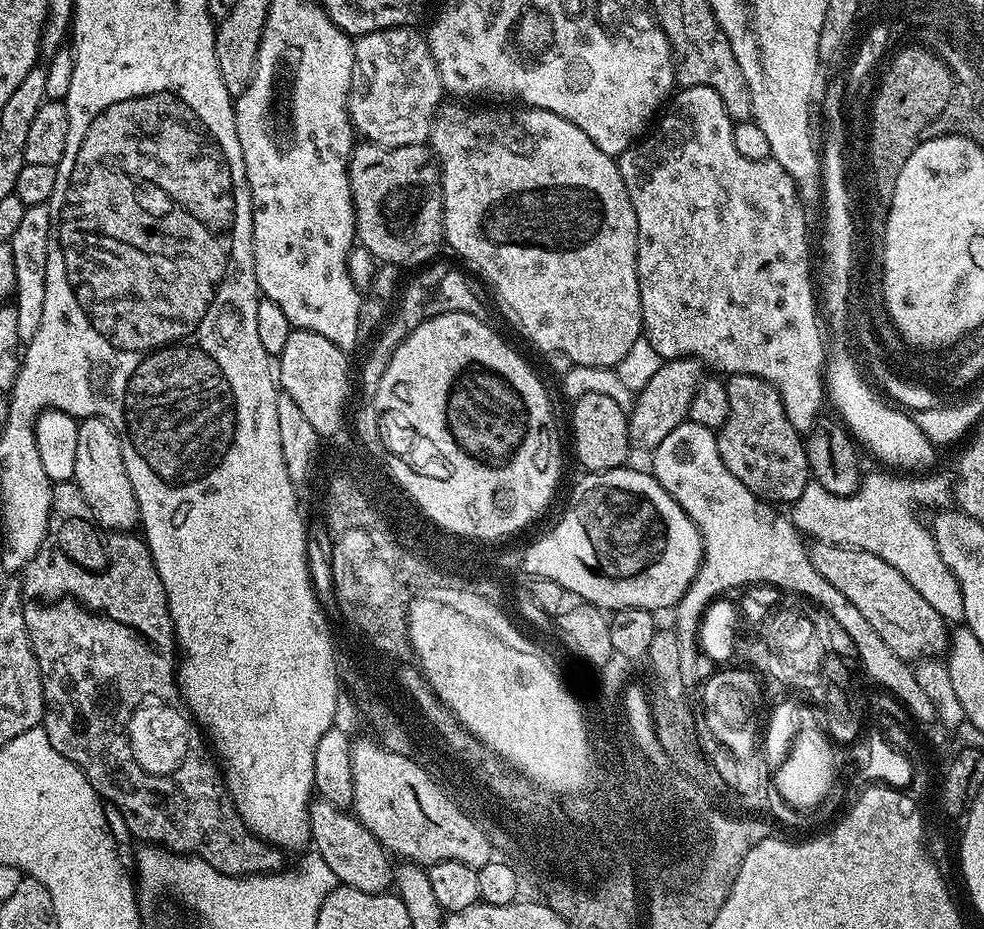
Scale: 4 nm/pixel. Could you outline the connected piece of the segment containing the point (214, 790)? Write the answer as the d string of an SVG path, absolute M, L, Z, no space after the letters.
M56 482L51 485L50 488L50 507L48 509L48 533L46 538L42 542L42 546L38 550L38 554L34 554L34 558L31 562L24 567L22 575L19 577L18 583L20 591L25 599L24 601L24 617L26 618L26 630L28 631L28 637L32 643L32 653L34 658L38 662L38 670L42 674L42 690L44 691L44 718L42 726L46 730L46 738L50 738L50 746L54 746L54 750L58 750L58 754L62 754L66 758L70 758L70 762L74 762L82 770L82 774L86 774L86 778L90 782L90 786L94 786L94 790L102 801L108 801L113 803L114 806L118 806L118 810L125 815L126 825L129 827L129 832L137 841L143 842L148 846L159 846L168 849L170 852L177 854L187 854L190 856L197 856L202 858L206 862L210 862L210 866L214 866L214 870L218 870L222 874L227 876L258 876L262 872L278 872L285 867L284 856L285 853L279 848L275 848L273 844L268 844L262 838L252 835L250 829L242 822L242 818L238 814L238 810L234 806L231 796L228 794L228 786L224 783L223 779L217 778L218 772L212 764L208 761L210 757L210 744L206 739L201 727L195 720L185 715L184 701L180 694L180 686L176 682L176 669L178 667L178 645L176 642L176 631L172 625L172 619L170 618L170 610L168 609L168 599L166 598L166 590L162 586L162 578L158 578L158 570L154 566L152 561L152 555L148 549L148 545L144 543L143 539L136 534L124 534L119 537L120 541L115 544L112 540L100 540L102 535L101 529L98 527L95 520L92 518L92 511L90 506L86 502L86 498L82 498L80 493L80 487L74 482Z

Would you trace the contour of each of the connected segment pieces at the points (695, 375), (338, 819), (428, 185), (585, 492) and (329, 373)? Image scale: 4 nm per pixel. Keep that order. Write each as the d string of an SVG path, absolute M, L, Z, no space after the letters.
M680 356L676 360L664 360L659 370L655 371L644 389L637 391L634 403L628 412L628 438L633 445L647 450L656 449L670 434L670 430L688 420L690 402L698 390L702 379L702 365L691 356Z
M316 798L308 805L308 813L312 831L311 847L325 860L326 866L334 870L337 881L343 887L367 892L387 892L393 887L394 872L390 864L388 868L389 853L351 811L334 806L329 800Z
M360 142L353 147L352 156L348 159L348 182L352 191L352 205L354 206L354 214L356 215L356 238L359 247L370 250L370 254L381 265L384 264L401 264L404 268L412 268L424 266L435 257L435 252L439 250L440 244L445 243L444 238L444 207L442 206L442 198L444 195L440 193L440 169L434 163L434 157L424 144L411 144L410 146L398 146L397 148L384 148L381 144L373 144L371 142Z
M625 466L623 468L611 468L605 472L590 472L590 479L578 481L571 485L572 497L568 500L568 507L565 507L560 514L564 517L563 524L556 528L556 532L552 532L546 540L541 540L540 544L536 544L531 552L528 552L528 560L526 563L527 575L537 580L553 580L558 582L558 586L562 586L565 593L572 592L583 603L592 604L595 609L599 610L615 610L618 608L644 608L653 614L659 613L659 608L675 609L680 599L686 594L686 590L692 585L692 579L698 574L700 563L704 561L704 543L700 537L700 531L694 526L691 518L684 513L682 506L678 506L678 502L674 502L674 498L667 490L656 481L651 471L644 470L639 472L633 466Z
M297 328L286 338L286 347L278 357L278 384L283 395L294 398L298 410L314 426L321 438L335 437L341 431L337 421L350 398L344 394L344 364L349 357L330 338Z

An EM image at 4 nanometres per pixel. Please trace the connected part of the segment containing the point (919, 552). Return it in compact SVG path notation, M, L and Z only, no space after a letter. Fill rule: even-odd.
M888 470L880 471L884 472L865 471L860 489L853 496L830 494L826 486L815 482L808 483L806 490L802 490L802 494L798 494L798 498L790 505L792 525L805 537L816 536L812 538L820 542L842 544L846 548L861 548L882 558L882 562L890 562L890 566L894 566L894 570L898 570L898 574L902 574L902 578L906 578L906 582L910 582L910 586L914 586L914 590L918 590L918 594L922 594L922 598L926 598L926 602L930 602L930 606L934 606L934 610L938 610L938 614L942 614L945 621L963 621L964 607L958 582L952 571L942 562L942 554L938 554L938 546L934 542L929 525L925 521L923 524L912 513L912 503L915 500L920 504L936 504L932 506L947 505L950 500L949 481L947 484L942 477L932 476L933 474L920 474L915 478L909 478L907 475L893 474Z

